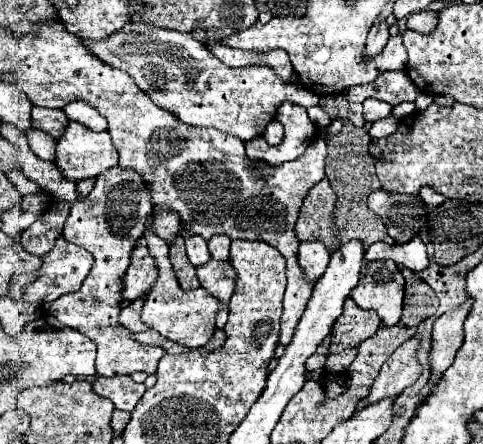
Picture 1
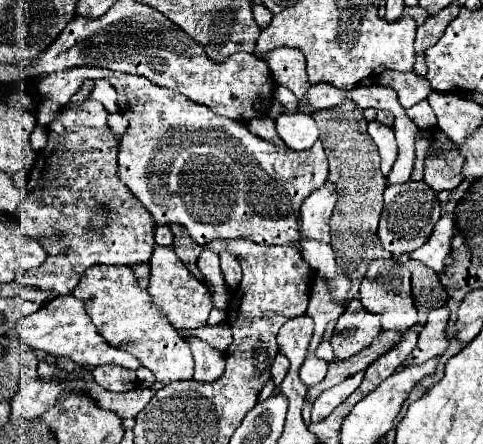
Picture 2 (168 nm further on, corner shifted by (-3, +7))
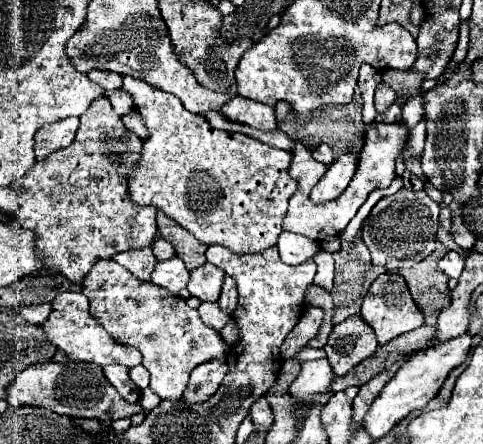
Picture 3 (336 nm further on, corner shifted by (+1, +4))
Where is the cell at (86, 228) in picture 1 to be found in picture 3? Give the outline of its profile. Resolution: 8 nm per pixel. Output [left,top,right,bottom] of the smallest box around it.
[84,260,228,400]

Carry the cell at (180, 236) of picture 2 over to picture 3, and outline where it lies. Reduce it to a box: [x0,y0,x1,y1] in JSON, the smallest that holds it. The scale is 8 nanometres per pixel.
[158,212,208,270]

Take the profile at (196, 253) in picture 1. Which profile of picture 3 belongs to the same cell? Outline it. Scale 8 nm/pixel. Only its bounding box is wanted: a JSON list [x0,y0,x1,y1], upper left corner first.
[188,262,224,302]

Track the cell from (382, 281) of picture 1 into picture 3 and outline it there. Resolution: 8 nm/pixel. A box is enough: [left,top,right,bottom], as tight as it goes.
[360,272,424,344]

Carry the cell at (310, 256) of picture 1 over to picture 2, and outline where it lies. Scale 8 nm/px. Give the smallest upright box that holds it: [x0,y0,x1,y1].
[300,183,336,243]

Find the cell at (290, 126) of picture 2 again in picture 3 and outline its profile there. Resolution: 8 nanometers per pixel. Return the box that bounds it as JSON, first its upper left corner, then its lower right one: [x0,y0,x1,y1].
[312,144,334,164]

